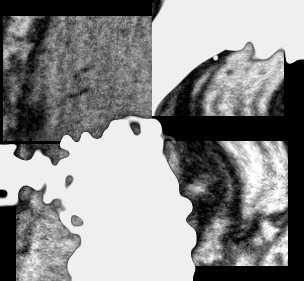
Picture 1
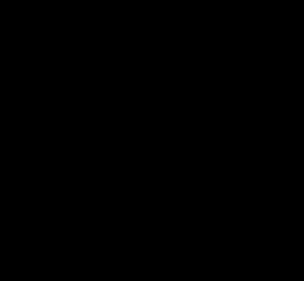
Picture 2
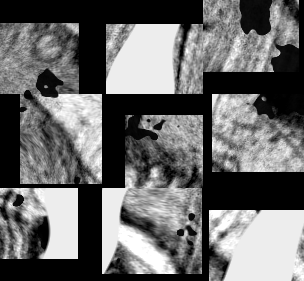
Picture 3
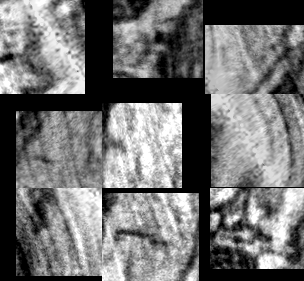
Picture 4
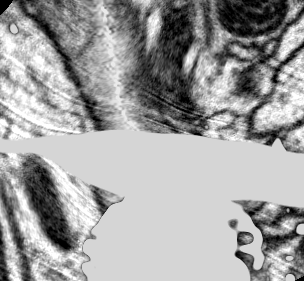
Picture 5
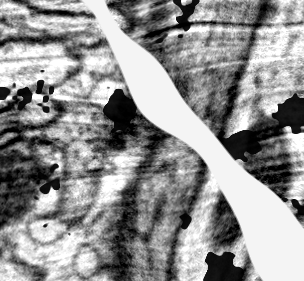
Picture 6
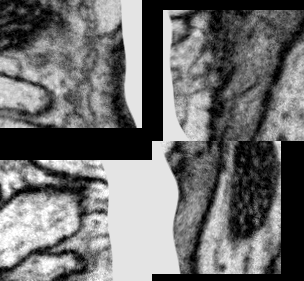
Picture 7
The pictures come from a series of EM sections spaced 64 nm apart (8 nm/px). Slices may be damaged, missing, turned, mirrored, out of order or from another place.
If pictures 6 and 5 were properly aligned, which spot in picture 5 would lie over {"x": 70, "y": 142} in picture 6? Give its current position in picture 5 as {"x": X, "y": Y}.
{"x": 201, "y": 82}

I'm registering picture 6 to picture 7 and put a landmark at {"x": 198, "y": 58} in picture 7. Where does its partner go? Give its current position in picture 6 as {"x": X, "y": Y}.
{"x": 171, "y": 43}

